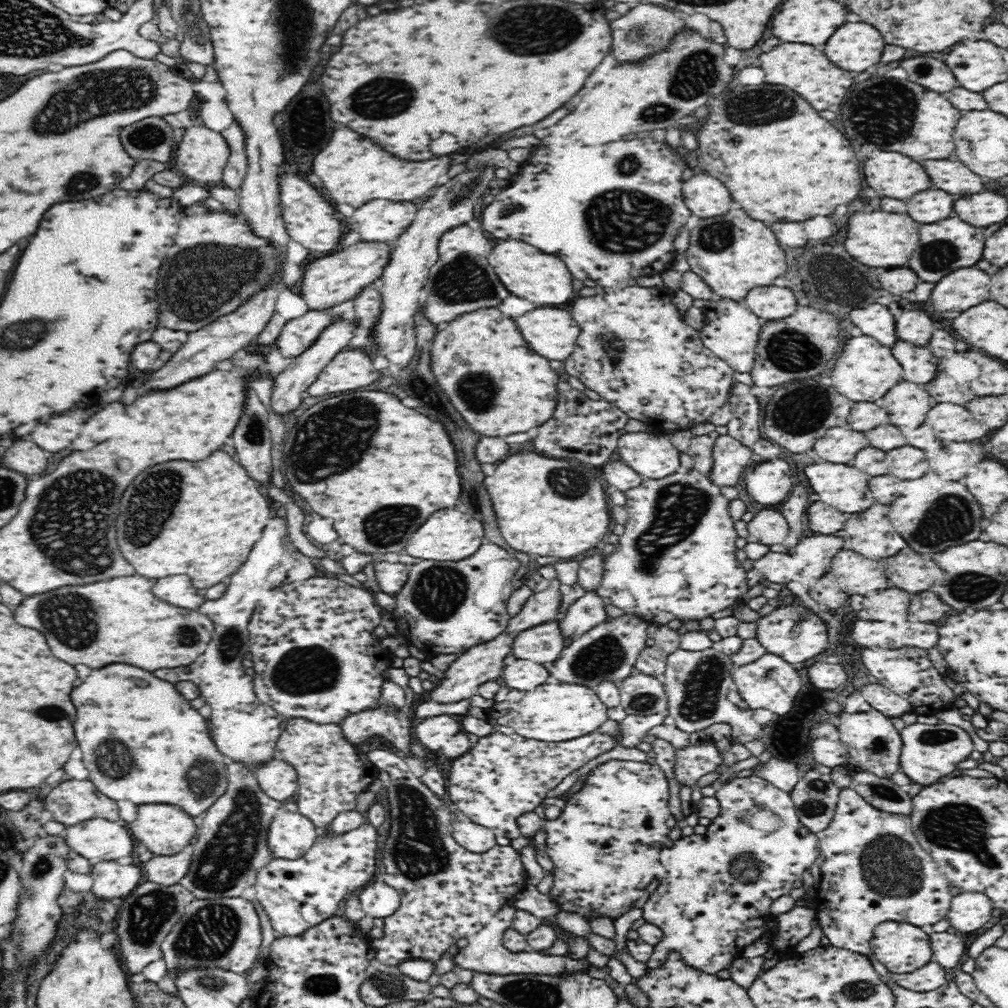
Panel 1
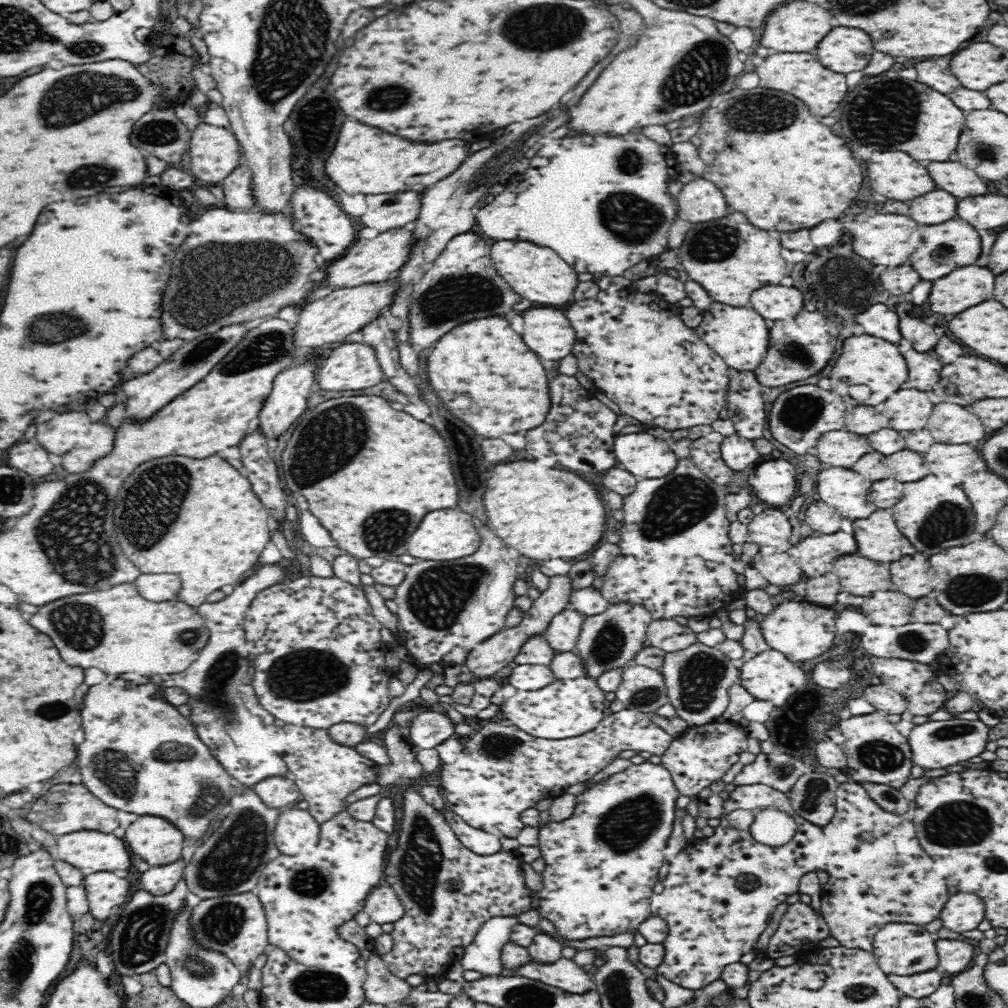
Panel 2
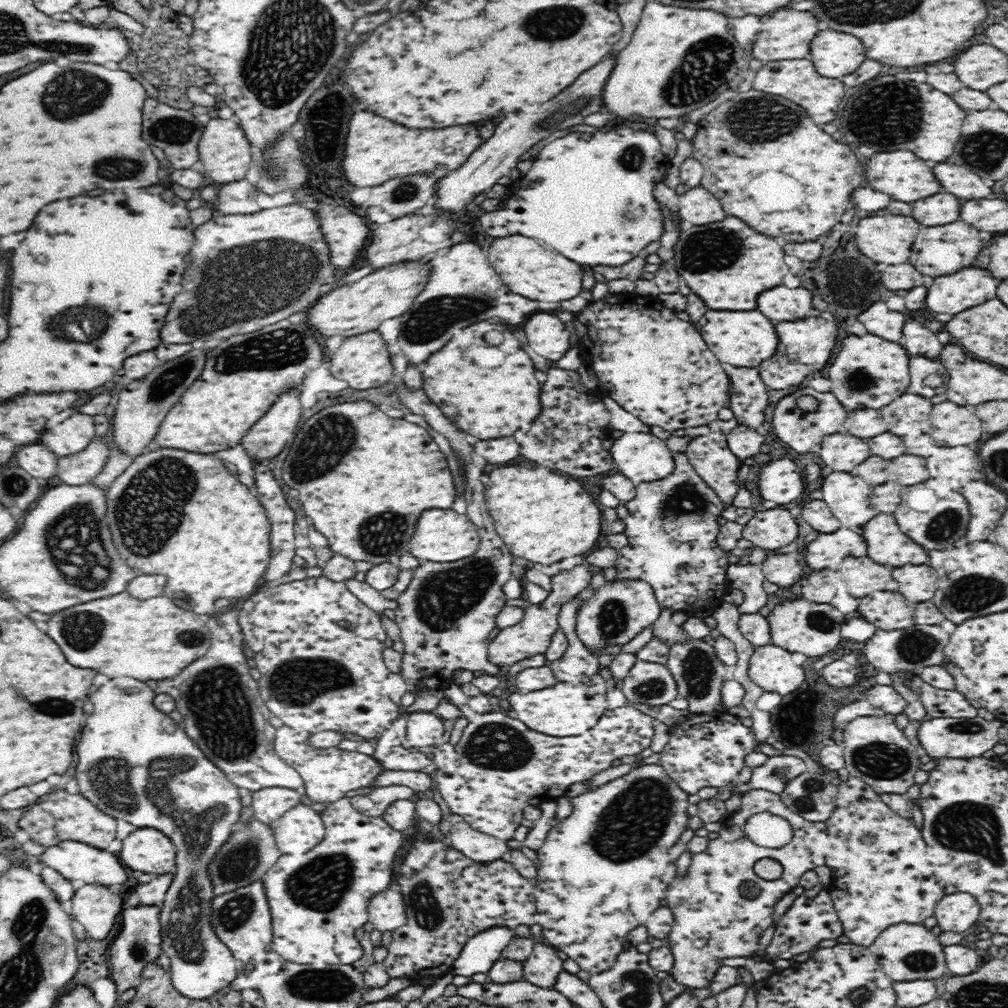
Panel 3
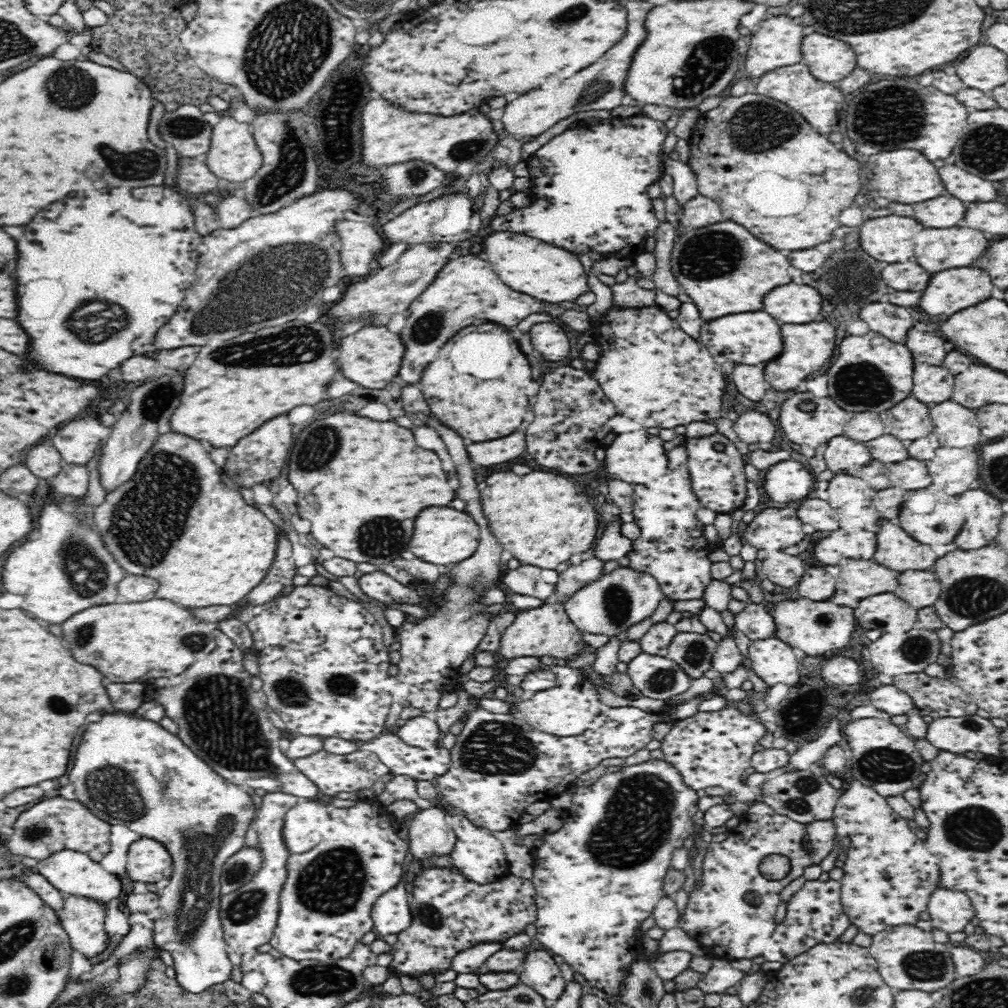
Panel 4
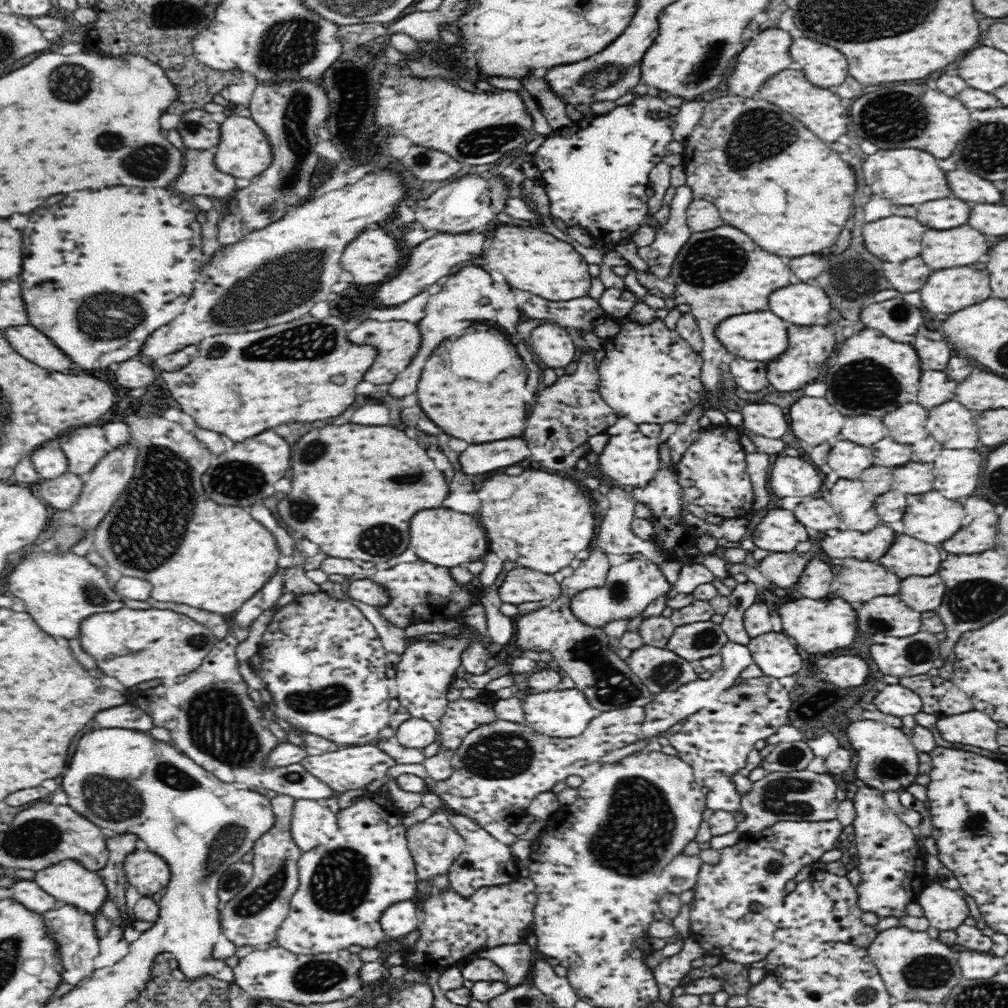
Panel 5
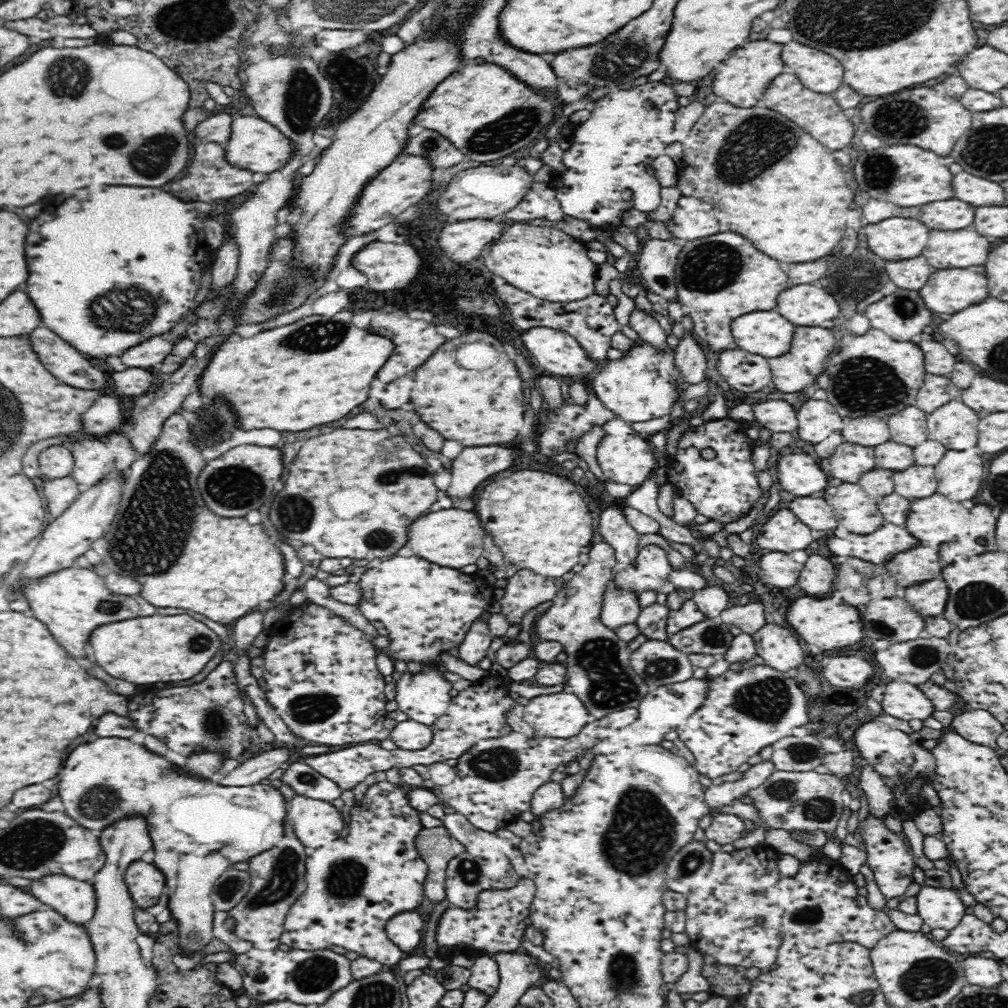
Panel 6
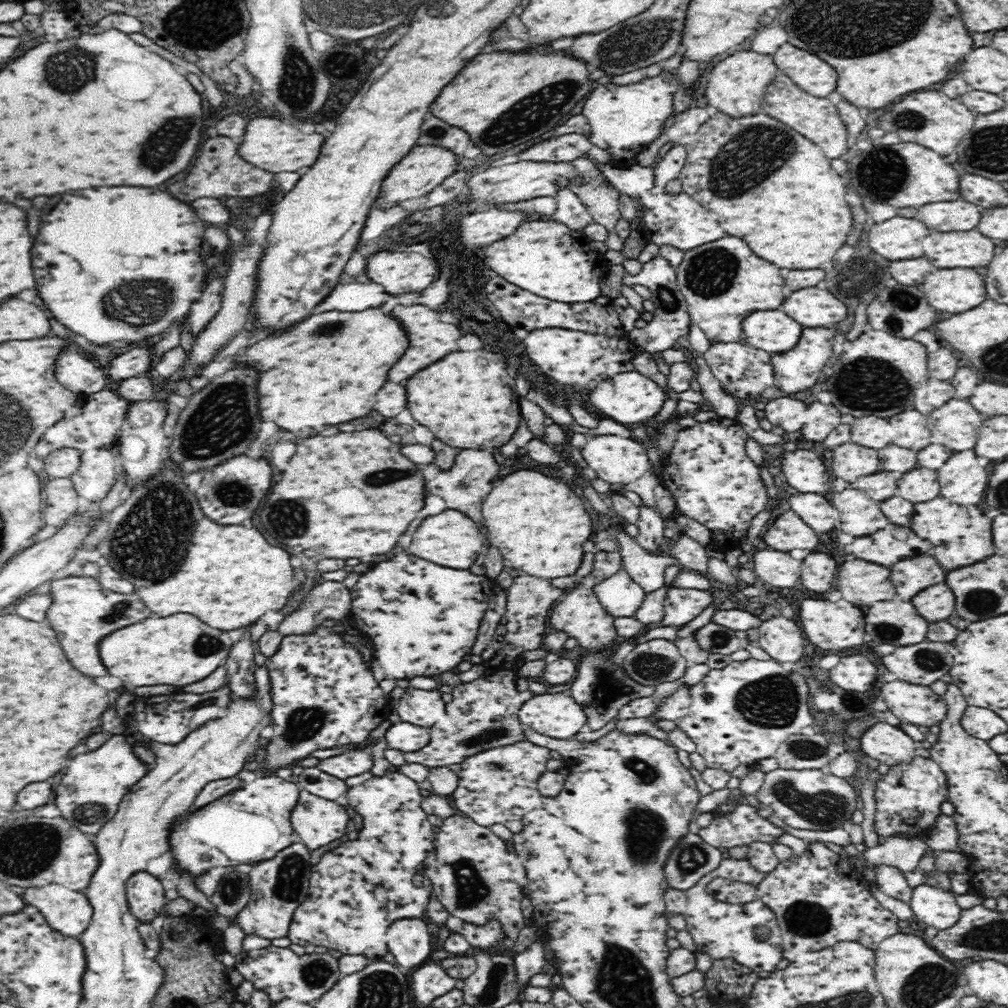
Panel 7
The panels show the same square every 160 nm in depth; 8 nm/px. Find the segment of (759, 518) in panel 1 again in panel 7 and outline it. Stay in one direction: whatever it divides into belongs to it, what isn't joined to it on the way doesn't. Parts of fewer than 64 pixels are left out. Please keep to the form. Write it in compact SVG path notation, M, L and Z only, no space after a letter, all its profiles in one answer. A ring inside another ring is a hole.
M792 509L777 516L761 537L770 549L782 552L790 552L794 548L812 550L818 546L818 534L808 528Z

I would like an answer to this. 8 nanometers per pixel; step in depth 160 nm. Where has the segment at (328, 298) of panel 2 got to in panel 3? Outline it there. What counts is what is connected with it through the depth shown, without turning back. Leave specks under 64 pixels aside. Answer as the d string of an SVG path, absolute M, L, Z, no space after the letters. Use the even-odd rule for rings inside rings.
M414 261L390 265L380 271L372 271L350 285L343 285L321 296L307 311L306 324L318 333L320 339L350 338L377 331L381 322L390 318L400 319L410 310L412 300L422 292L428 282L431 267Z

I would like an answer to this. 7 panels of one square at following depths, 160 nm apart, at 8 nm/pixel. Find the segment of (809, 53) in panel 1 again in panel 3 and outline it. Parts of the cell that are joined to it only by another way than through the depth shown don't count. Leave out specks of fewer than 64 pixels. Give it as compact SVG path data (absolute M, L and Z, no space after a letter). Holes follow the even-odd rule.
M810 58L792 60L770 60L763 63L754 76L753 88L762 92L783 96L793 100L807 110L816 124L826 124L836 118L836 110L844 98L845 84L841 79L831 79L818 74Z

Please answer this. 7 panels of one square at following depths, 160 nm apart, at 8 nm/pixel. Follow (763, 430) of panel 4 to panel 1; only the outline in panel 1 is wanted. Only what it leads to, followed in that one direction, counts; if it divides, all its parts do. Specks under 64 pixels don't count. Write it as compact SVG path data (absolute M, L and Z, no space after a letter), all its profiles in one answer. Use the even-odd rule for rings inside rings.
M719 435L713 446L713 466L706 477L720 488L735 487L746 467L753 464L751 454L752 451L739 444L733 436Z

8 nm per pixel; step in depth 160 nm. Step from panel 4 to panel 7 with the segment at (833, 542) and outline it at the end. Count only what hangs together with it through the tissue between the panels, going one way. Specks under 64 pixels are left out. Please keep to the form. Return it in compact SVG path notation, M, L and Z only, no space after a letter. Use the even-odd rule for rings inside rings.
M888 524L884 530L874 532L872 536L854 538L852 544L844 546L844 552L880 566L892 566L904 558L924 554L930 548L932 544L918 538L910 528Z

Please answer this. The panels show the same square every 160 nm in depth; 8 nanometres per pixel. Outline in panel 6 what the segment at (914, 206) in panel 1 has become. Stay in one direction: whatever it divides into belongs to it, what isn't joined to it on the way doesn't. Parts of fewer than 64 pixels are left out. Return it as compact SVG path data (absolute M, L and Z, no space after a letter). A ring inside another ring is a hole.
M940 200L920 208L918 220L932 230L958 230L974 222L974 208L962 200Z

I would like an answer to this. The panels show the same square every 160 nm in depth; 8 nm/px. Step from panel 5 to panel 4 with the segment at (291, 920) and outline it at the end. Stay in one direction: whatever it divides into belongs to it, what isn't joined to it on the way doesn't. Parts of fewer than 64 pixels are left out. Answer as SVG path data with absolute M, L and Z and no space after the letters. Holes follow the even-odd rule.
M361 800L356 806L351 808L338 808L333 807L329 809L331 817L330 830L323 838L323 842L311 848L304 854L289 853L287 859L287 875L284 884L282 884L282 890L278 894L278 920L276 928L274 930L274 937L270 940L272 948L280 951L282 955L291 958L292 960L317 960L324 964L336 963L338 960L346 958L353 950L354 947L360 942L363 936L374 930L372 919L370 916L370 910L372 910L374 902L382 893L388 892L391 888L394 888L397 884L400 884L402 876L404 876L404 860L406 860L406 852L408 852L408 844L399 838L399 835L404 831L400 821L392 817L387 808L378 805L378 802L374 800Z

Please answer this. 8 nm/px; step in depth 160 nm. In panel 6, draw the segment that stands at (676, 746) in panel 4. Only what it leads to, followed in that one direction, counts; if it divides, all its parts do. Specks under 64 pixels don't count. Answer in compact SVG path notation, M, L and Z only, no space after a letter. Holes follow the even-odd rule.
M745 665L742 672L728 669L724 674L711 678L707 701L693 716L676 728L677 734L694 756L693 766L698 774L708 776L712 781L719 776L736 772L738 767L758 754L762 748L790 736L792 728L808 726L806 696L802 688L789 673L775 671L766 665Z

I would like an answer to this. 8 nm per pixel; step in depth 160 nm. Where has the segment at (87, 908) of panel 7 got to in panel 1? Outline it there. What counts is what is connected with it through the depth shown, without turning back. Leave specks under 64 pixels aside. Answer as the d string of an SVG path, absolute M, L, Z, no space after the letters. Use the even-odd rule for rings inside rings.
M107 819L84 820L63 832L72 851L90 860L90 865L102 860L118 860L134 850L134 840L127 824Z

